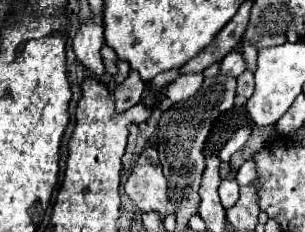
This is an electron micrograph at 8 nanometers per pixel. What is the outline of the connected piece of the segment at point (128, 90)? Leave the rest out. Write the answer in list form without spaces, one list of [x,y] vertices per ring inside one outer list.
[[[131,71],[129,77],[115,89],[115,109],[117,111],[127,111],[131,109],[135,103],[141,101],[141,95],[145,91],[145,83],[139,77],[139,73]]]

